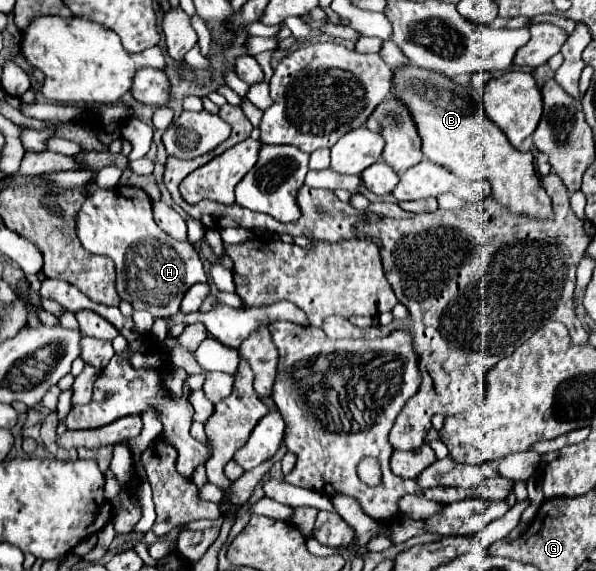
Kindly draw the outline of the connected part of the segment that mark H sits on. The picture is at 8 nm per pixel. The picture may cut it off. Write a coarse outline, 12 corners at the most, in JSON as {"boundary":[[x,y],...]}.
{"boundary":[[92,184],[76,216],[118,294],[154,318],[206,282],[188,240],[156,226],[140,188]]}

